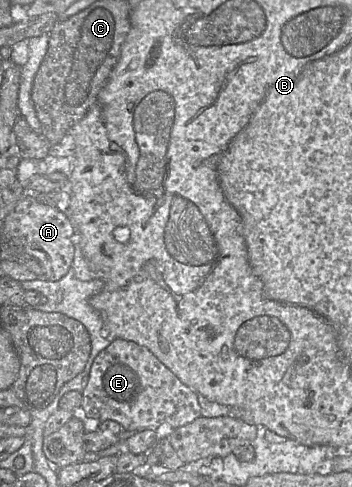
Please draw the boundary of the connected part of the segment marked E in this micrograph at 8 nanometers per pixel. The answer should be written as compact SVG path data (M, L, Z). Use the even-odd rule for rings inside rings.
M119 338L113 339L110 344L101 352L99 352L99 354L93 360L89 372L88 381L82 391L81 408L84 410L88 418L93 418L100 422L105 420L116 421L121 425L122 429L126 431L142 431L147 429L156 431L157 428L162 424L168 424L172 428L176 429L192 422L193 420L201 416L200 403L196 392L183 384L179 380L179 378L174 373L172 373L162 362L160 362L146 347L141 346L135 342Z

